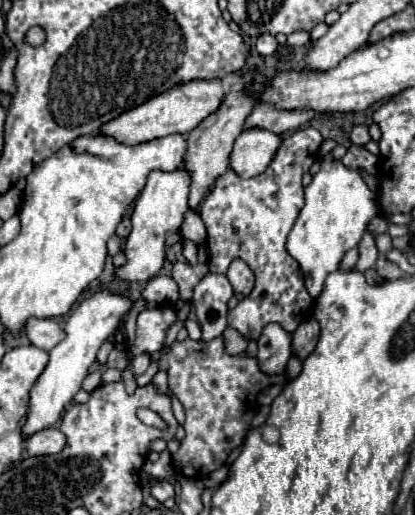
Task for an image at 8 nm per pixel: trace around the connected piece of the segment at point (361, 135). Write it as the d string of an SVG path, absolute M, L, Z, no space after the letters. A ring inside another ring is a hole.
M356 126L352 132L350 132L350 140L354 146L366 146L370 142L370 136L368 136L368 126Z

